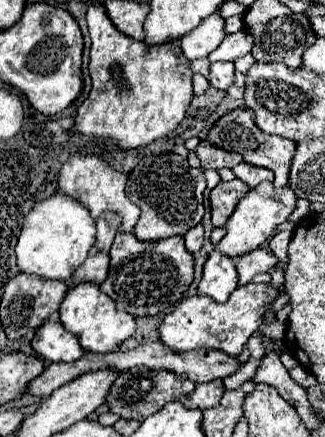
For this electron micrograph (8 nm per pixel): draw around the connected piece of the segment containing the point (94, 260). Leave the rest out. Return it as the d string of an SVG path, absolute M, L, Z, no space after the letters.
M92 247L92 251L88 253L88 259L72 275L70 287L76 287L80 283L94 283L94 285L104 283L108 275L108 261L110 261L108 253L100 253L96 247Z

